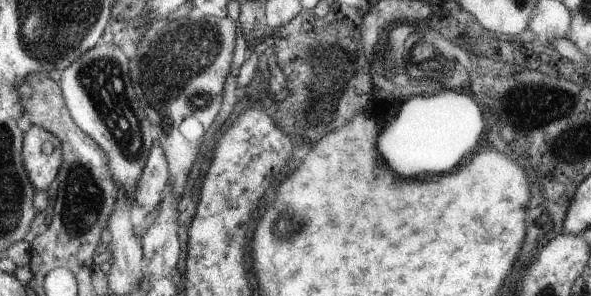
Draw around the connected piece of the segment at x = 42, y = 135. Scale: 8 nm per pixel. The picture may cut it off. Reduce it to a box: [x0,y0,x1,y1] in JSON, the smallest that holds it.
[23,126,62,191]

